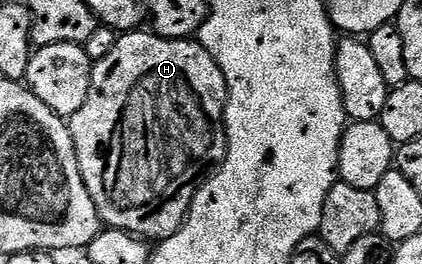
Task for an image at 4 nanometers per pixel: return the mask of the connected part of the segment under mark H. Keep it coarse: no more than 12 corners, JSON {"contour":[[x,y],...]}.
{"contour":[[123,33],[70,117],[109,228],[184,225],[228,153],[195,39]]}

